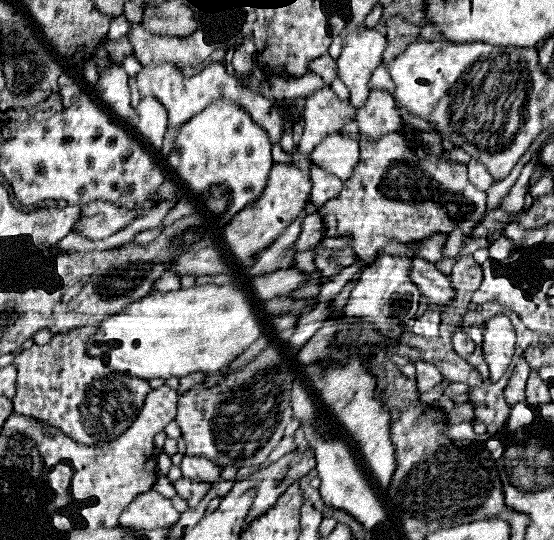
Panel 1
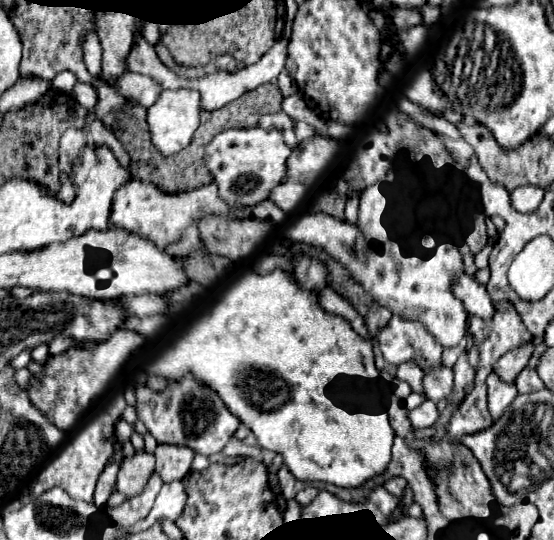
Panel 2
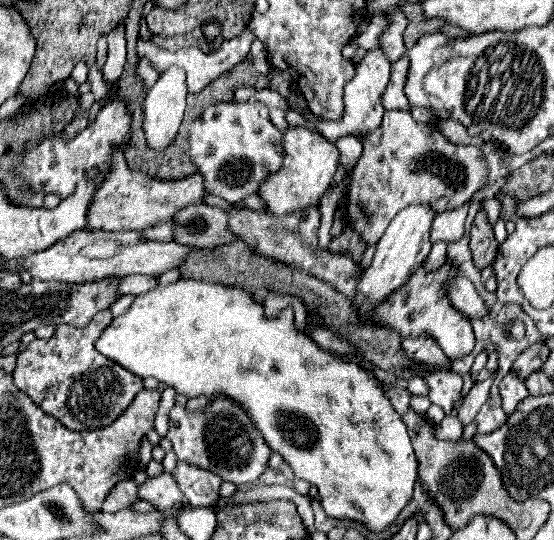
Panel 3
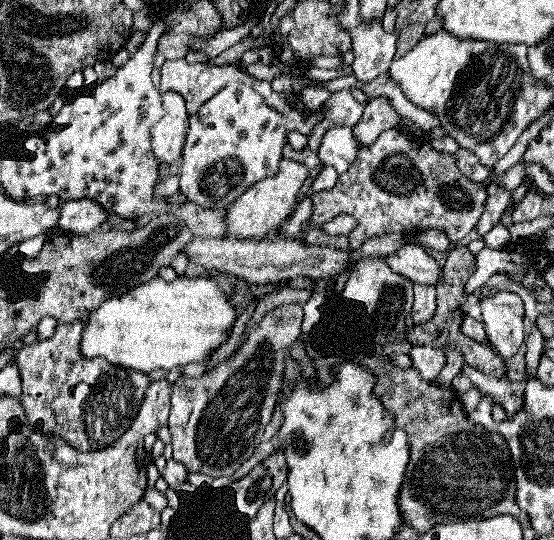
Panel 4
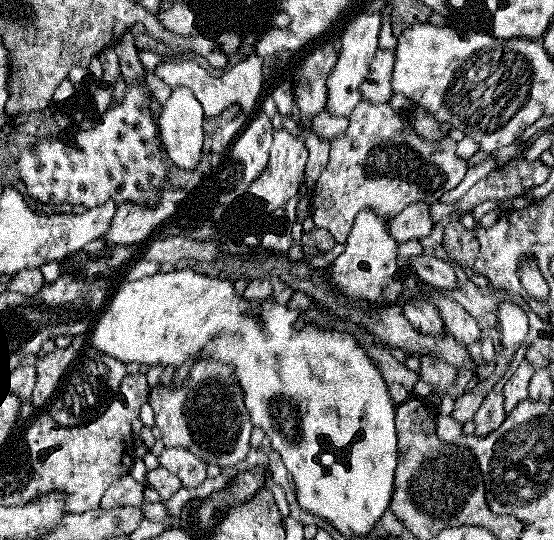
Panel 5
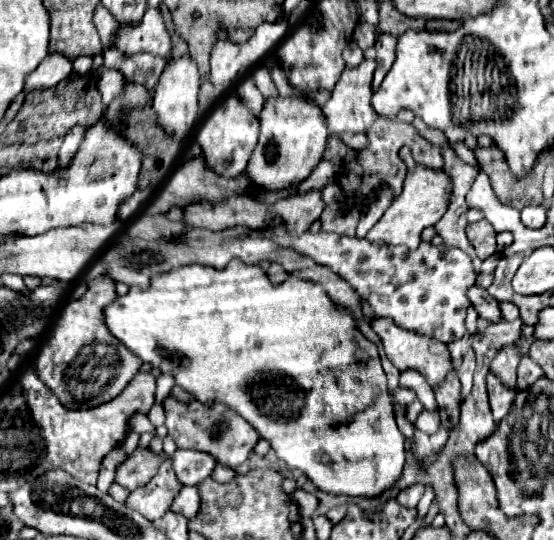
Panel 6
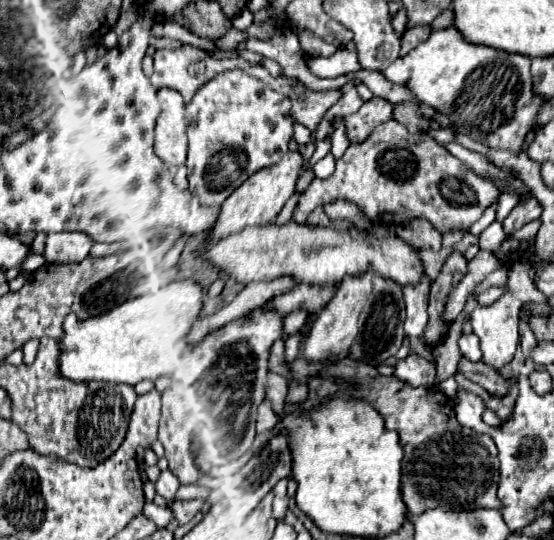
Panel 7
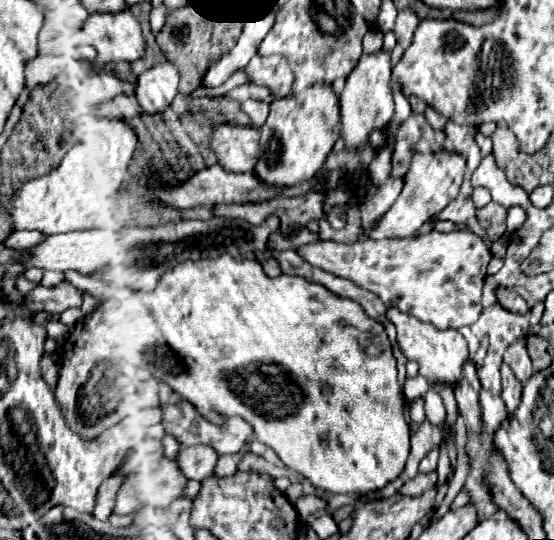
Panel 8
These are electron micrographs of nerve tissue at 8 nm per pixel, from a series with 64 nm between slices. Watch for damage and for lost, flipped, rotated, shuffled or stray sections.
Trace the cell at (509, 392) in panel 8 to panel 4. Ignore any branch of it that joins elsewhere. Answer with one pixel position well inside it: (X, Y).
(536, 344)

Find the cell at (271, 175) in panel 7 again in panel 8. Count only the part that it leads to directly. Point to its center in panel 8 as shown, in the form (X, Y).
(297, 136)

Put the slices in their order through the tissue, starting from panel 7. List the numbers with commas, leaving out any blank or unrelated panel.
7, 4, 1, 5, 3, 2, 6, 8

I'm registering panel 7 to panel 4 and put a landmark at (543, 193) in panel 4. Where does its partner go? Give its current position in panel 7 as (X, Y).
(545, 189)

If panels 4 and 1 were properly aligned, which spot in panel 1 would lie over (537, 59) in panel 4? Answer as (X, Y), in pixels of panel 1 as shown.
(544, 69)

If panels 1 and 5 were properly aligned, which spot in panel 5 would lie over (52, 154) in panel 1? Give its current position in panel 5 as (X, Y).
(60, 167)

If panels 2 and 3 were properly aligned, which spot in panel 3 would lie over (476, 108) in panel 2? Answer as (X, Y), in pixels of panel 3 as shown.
(500, 121)

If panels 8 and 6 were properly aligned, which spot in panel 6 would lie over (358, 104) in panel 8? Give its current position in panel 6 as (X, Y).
(347, 111)

